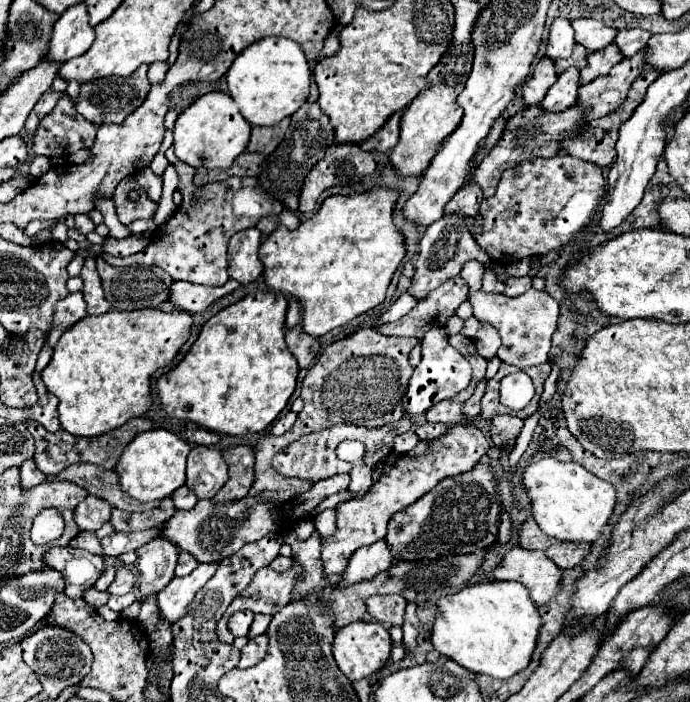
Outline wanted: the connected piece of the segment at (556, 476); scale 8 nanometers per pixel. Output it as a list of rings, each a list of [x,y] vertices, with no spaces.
[[[553,456],[529,464],[523,472],[523,484],[533,502],[533,518],[539,524],[539,528],[551,538],[567,542],[593,544],[601,536],[601,528],[611,518],[617,502],[615,486],[597,478],[581,464],[559,462]]]

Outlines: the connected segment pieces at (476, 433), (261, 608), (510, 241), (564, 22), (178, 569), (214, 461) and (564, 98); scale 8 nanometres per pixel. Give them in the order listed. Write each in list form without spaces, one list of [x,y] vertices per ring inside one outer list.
[[[473,424],[453,426],[445,436],[435,440],[421,440],[411,452],[401,454],[389,474],[383,474],[361,500],[349,500],[337,506],[337,532],[331,538],[323,538],[323,574],[329,586],[337,586],[347,568],[347,558],[361,546],[369,546],[387,534],[389,518],[407,508],[411,502],[433,490],[443,478],[471,470],[481,456],[491,448],[487,436]]]
[[[293,564],[293,568],[285,574],[279,574],[269,566],[257,570],[251,584],[229,604],[229,610],[225,610],[223,618],[217,624],[217,636],[223,642],[233,642],[233,634],[227,628],[227,620],[237,610],[253,610],[261,614],[275,614],[277,610],[281,610],[281,606],[291,600],[291,590],[297,574],[297,564]]]
[[[559,154],[557,158],[531,158],[505,170],[491,198],[481,202],[485,218],[477,244],[491,260],[511,264],[521,258],[543,256],[561,248],[587,226],[605,198],[603,170],[581,158]]]
[[[555,18],[549,30],[547,40],[547,56],[549,58],[569,58],[575,48],[575,32],[571,28],[571,22],[567,18]]]
[[[179,552],[179,562],[175,566],[175,576],[185,576],[189,574],[193,568],[197,568],[201,562],[195,560],[195,556],[191,556],[189,552]]]
[[[195,446],[187,458],[187,486],[197,498],[213,498],[227,482],[227,464],[217,448]]]
[[[567,68],[563,74],[559,74],[555,86],[549,88],[541,106],[549,112],[563,112],[569,106],[577,104],[577,98],[579,98],[579,70]]]

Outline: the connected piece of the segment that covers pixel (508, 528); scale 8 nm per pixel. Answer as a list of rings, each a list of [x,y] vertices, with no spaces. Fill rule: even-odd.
[[[508,512],[501,514],[501,523],[499,525],[498,544],[503,545],[510,541],[512,537],[512,521],[511,515]]]

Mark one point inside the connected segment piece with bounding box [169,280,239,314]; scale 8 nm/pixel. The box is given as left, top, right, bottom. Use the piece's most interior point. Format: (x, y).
(194, 297)

